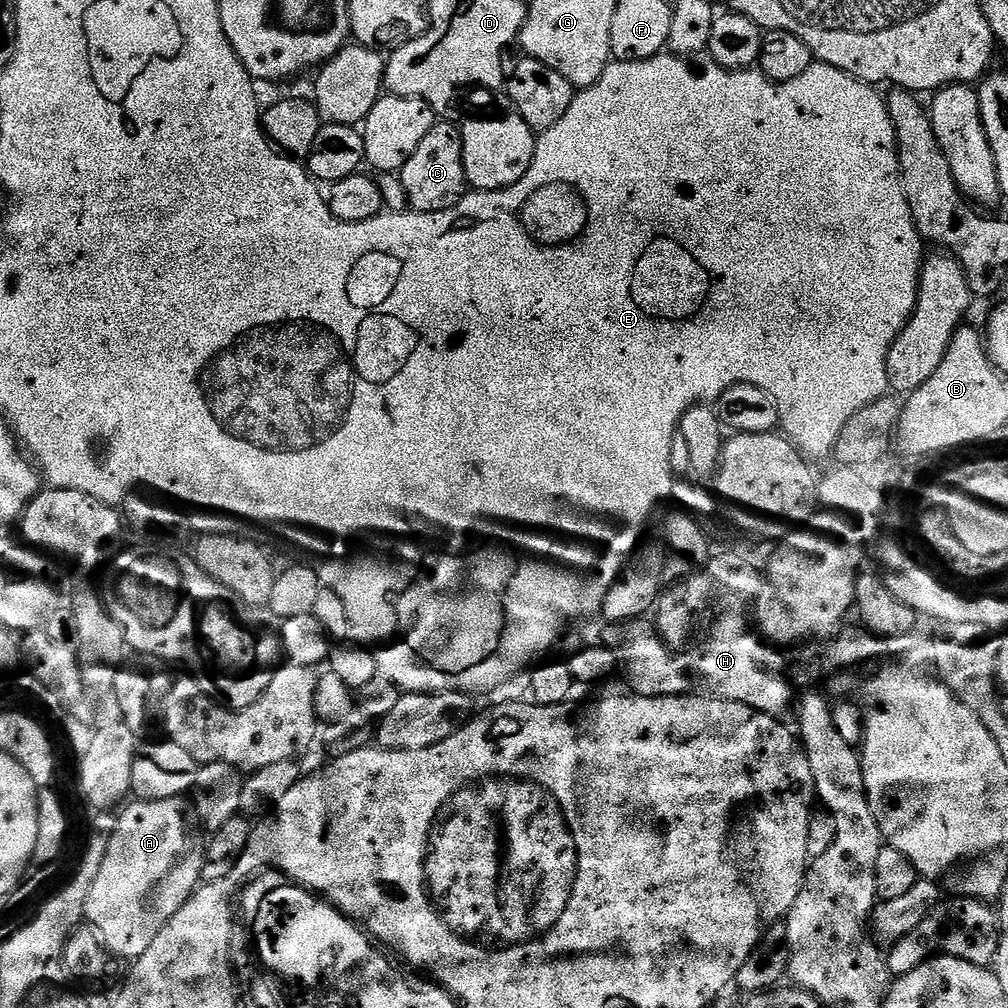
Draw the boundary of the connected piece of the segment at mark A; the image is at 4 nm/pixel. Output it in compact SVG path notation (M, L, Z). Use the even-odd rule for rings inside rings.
M180 798L136 800L129 803L123 809L125 812L121 814L112 836L107 837L108 849L102 862L102 870L98 870L94 886L90 886L90 898L84 907L84 915L87 923L100 931L106 947L119 956L121 961L135 962L142 954L146 954L150 950L150 942L154 942L165 926L180 915L182 906L201 883L199 880L204 872L206 840L196 833L197 825L190 815L189 805L187 808L184 803Z

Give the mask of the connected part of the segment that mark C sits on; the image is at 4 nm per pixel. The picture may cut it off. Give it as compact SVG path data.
M437 122L432 125L430 134L418 142L418 150L401 166L399 178L406 190L408 208L414 212L437 212L454 206L462 199L469 187L466 166L462 158L462 134L454 123Z

